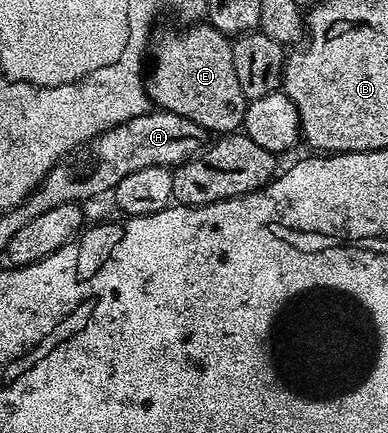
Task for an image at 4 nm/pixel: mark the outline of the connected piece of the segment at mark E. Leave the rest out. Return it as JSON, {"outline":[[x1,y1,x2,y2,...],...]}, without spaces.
{"outline":[[196,22,185,28,188,28,185,32,172,32,164,37,156,48,156,69,152,72,152,84,160,99,159,107,165,112,190,118,190,122,202,126,209,133,235,133,244,123,246,99,238,84,238,77,234,74,232,40,208,22]]}

